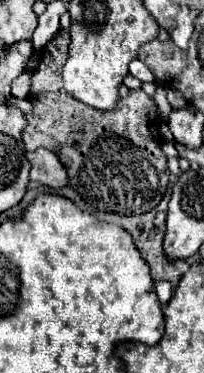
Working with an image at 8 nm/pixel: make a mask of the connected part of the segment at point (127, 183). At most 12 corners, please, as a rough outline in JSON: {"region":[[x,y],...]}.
{"region":[[68,32],[42,50],[22,142],[100,212],[150,212],[168,186],[144,90],[98,112],[62,84]]}

